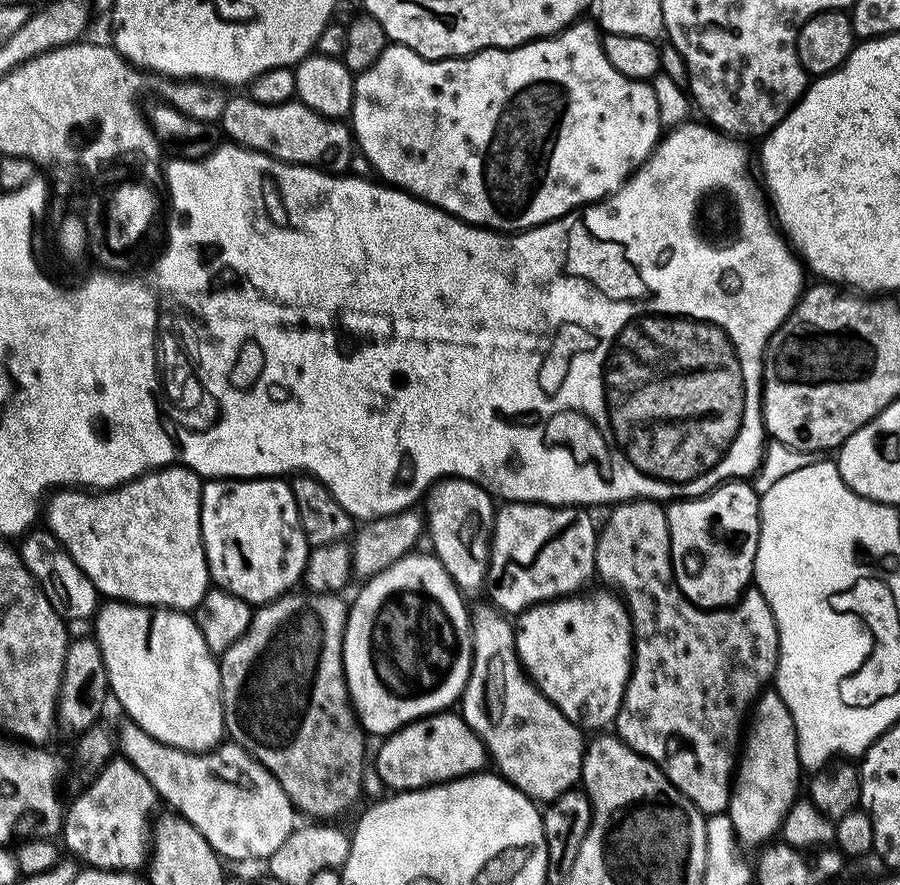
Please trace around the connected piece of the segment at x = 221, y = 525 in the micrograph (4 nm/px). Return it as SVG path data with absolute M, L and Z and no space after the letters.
M212 478L200 494L200 533L208 559L208 575L217 588L226 590L247 604L269 604L301 583L308 564L310 545L302 534L298 506L292 485L284 478Z

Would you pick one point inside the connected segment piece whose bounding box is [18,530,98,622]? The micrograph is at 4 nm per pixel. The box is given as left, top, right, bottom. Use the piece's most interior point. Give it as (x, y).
(75, 597)

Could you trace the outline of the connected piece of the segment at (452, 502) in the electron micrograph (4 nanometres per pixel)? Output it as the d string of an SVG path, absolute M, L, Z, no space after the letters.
M449 476L436 481L428 489L426 499L423 501L422 512L426 517L426 531L433 539L431 551L436 561L444 567L446 574L450 574L456 587L464 594L476 592L479 588L481 591L488 579L488 555L492 549L492 523L495 522L498 511L497 505L494 506L492 503L494 503L494 497L491 492L487 492L482 485L472 480L461 480L459 476Z

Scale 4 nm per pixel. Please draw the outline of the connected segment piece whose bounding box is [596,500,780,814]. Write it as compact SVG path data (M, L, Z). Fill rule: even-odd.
M626 500L617 503L609 512L612 513L605 518L604 524L602 520L596 533L596 576L604 579L608 583L605 585L611 586L619 593L628 608L629 616L632 617L632 673L624 691L622 706L614 721L615 735L619 736L620 741L626 746L630 746L638 754L657 764L662 774L666 774L668 781L682 794L686 794L686 798L690 798L690 802L694 802L694 806L698 806L701 812L723 813L727 809L730 789L734 783L734 761L738 756L738 745L742 740L746 717L755 705L757 696L769 687L770 681L776 675L776 663L780 661L780 631L772 608L760 593L760 589L755 586L749 587L735 604L727 608L709 610L690 603L676 585L672 573L672 551L668 545L668 518L665 505L654 500Z

